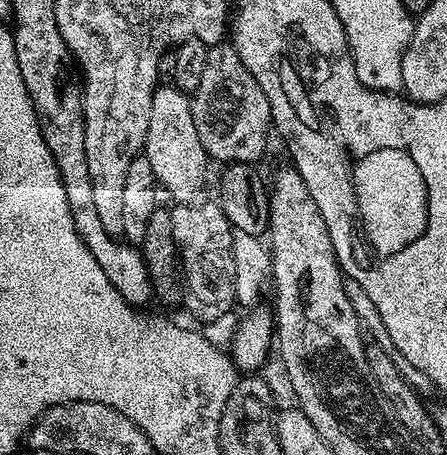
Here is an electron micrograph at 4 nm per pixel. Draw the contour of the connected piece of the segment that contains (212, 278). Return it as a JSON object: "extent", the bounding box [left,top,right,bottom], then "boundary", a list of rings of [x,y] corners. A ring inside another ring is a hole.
{"extent":[170,200,237,323],"boundary":[[[215,200],[206,201],[191,205],[176,203],[170,209],[178,265],[182,270],[182,301],[200,323],[233,312],[237,304],[232,224]]]}

